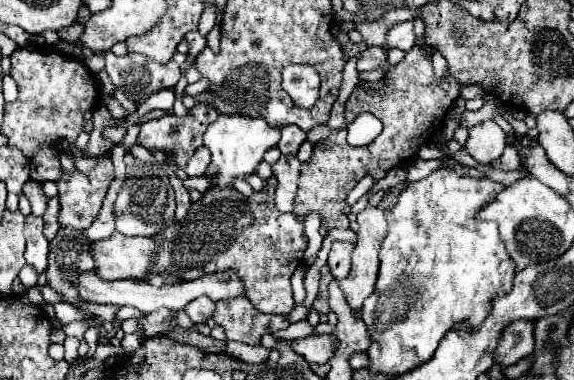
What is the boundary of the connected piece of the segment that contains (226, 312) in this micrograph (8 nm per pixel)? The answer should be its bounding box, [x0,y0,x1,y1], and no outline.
[213,296,289,346]

